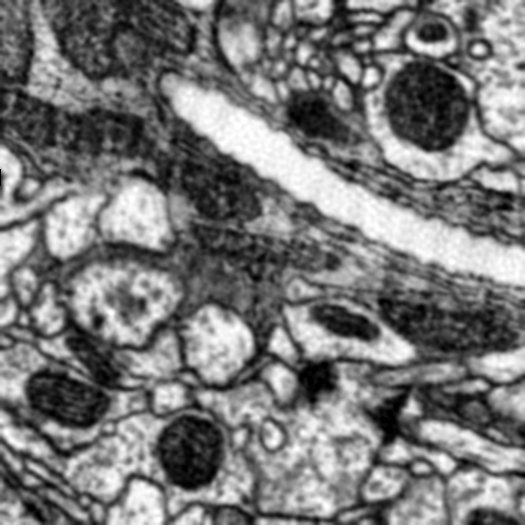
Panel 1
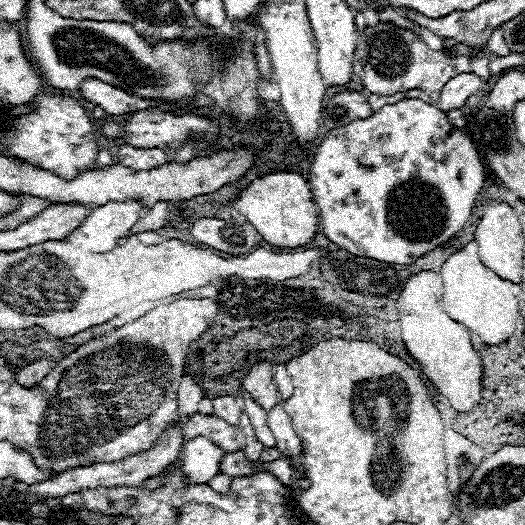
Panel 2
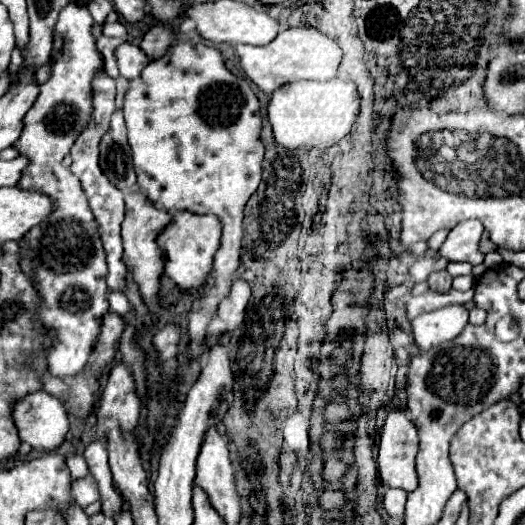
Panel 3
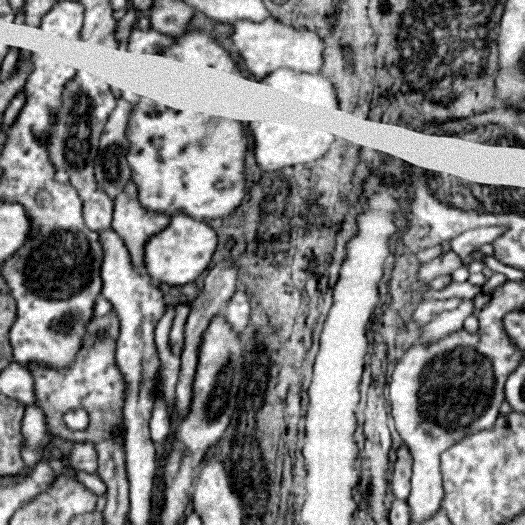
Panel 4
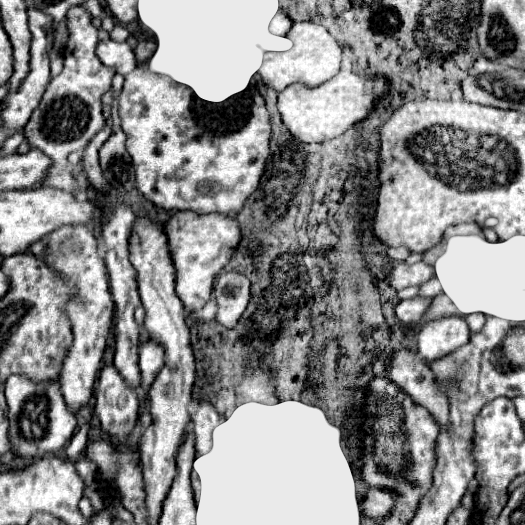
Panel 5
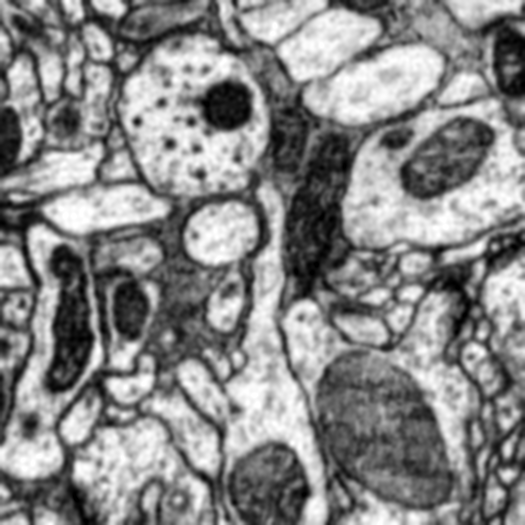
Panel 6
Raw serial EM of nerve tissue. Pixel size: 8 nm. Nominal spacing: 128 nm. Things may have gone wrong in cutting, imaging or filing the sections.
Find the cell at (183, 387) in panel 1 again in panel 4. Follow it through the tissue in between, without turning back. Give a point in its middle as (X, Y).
(141, 306)

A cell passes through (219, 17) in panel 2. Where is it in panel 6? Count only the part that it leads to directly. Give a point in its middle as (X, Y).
(17, 311)

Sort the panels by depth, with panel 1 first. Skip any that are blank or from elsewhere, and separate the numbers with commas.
1, 4, 3, 5, 2, 6

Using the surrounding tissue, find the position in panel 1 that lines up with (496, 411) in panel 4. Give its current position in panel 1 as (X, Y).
(458, 73)

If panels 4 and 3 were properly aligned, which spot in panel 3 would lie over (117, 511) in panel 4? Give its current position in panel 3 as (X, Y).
(119, 502)

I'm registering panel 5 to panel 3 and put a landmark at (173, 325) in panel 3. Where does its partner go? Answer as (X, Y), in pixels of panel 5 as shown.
(173, 325)

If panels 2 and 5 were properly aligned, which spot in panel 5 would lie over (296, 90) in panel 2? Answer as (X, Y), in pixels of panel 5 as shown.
(94, 213)

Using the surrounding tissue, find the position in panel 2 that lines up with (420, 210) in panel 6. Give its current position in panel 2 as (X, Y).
(329, 414)

